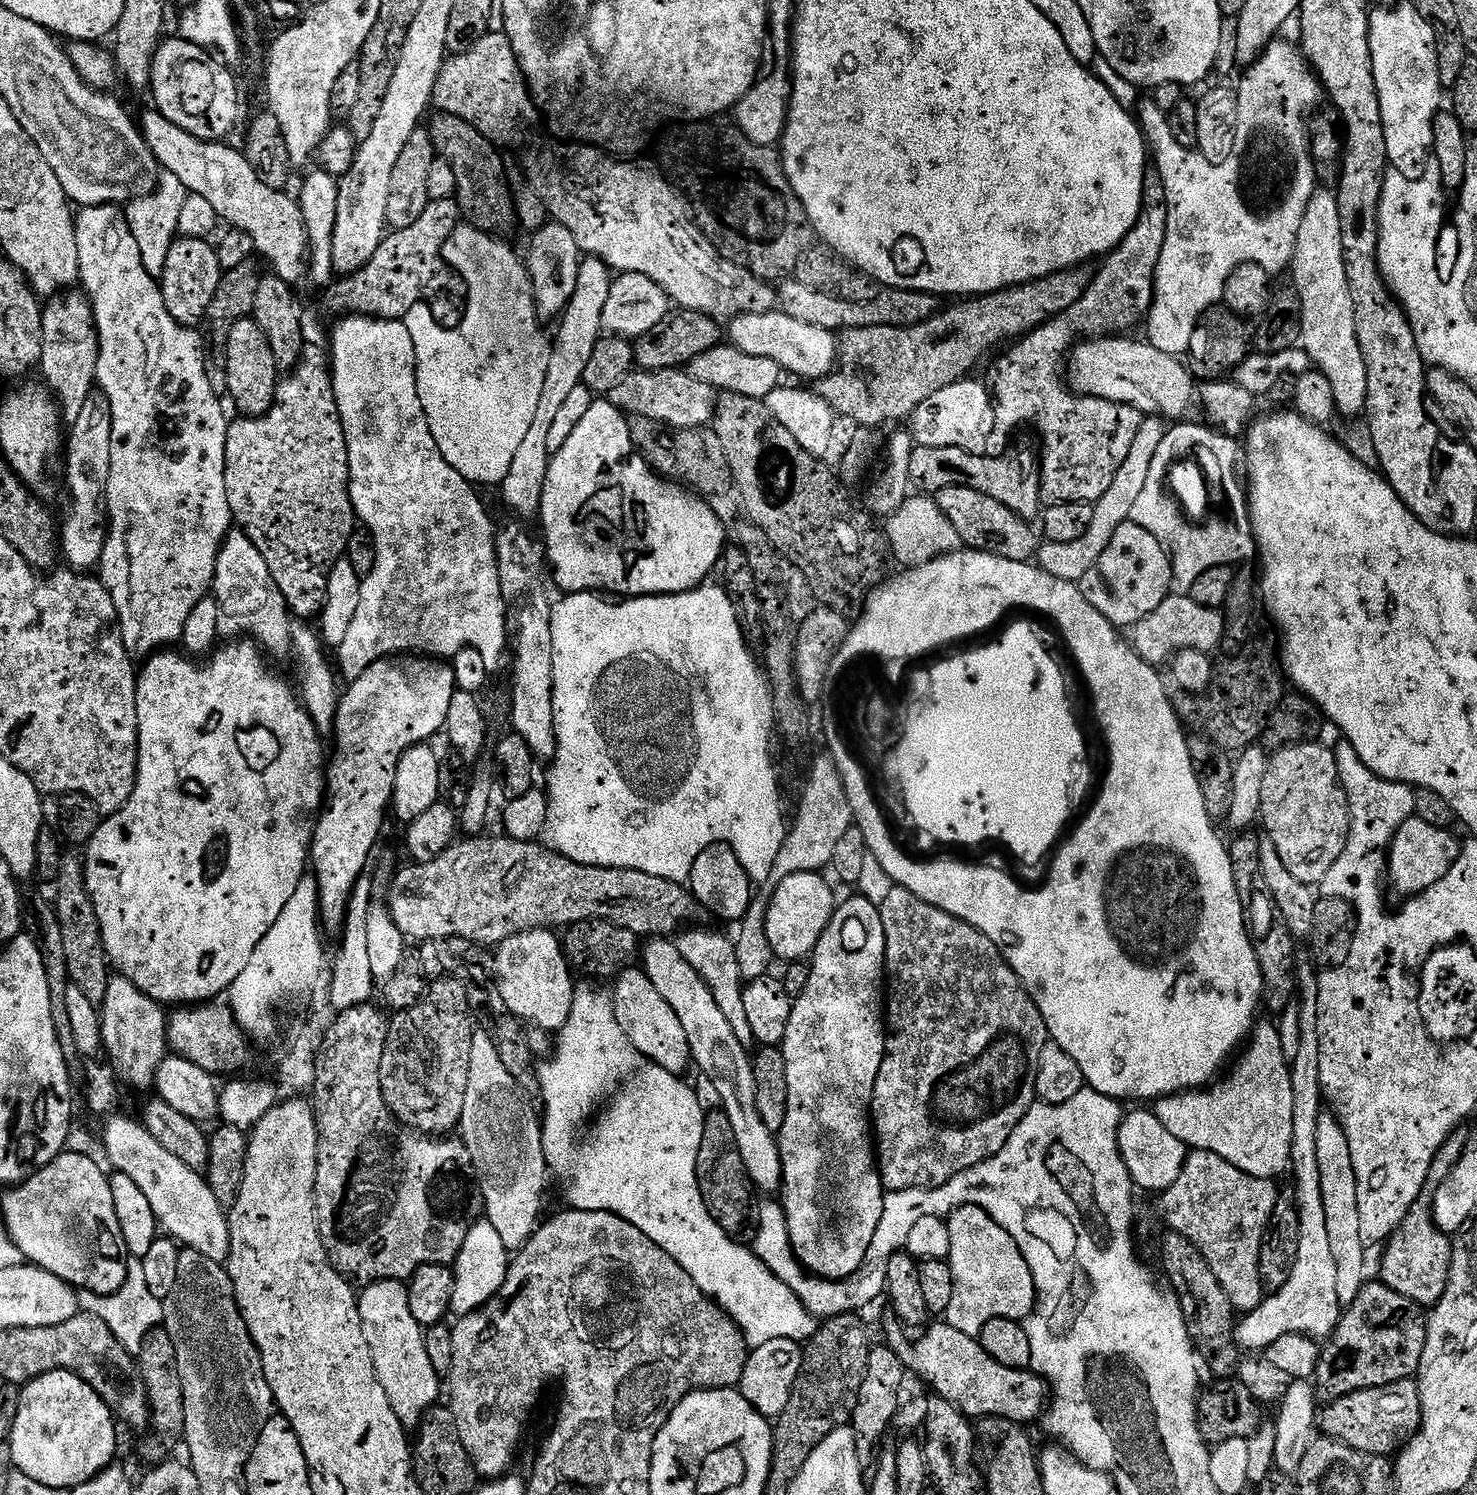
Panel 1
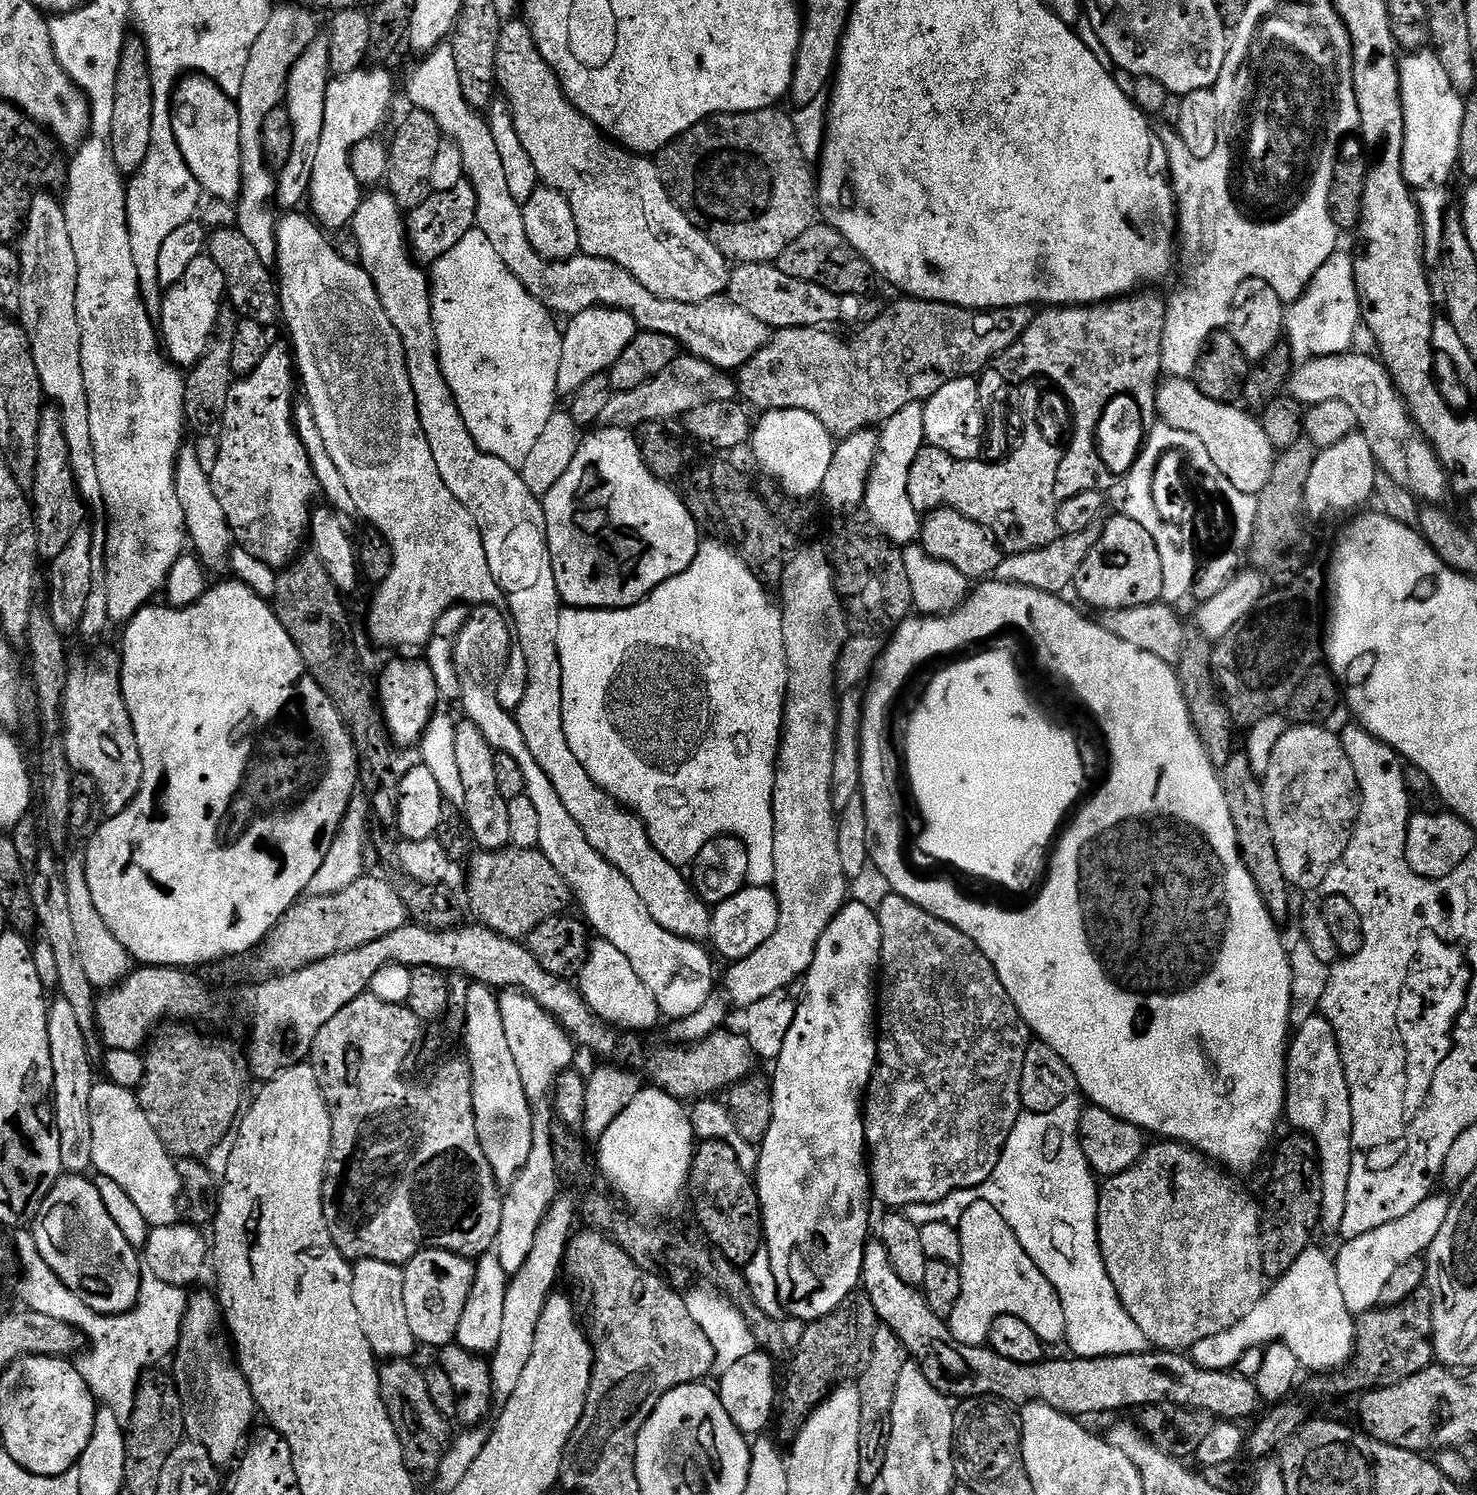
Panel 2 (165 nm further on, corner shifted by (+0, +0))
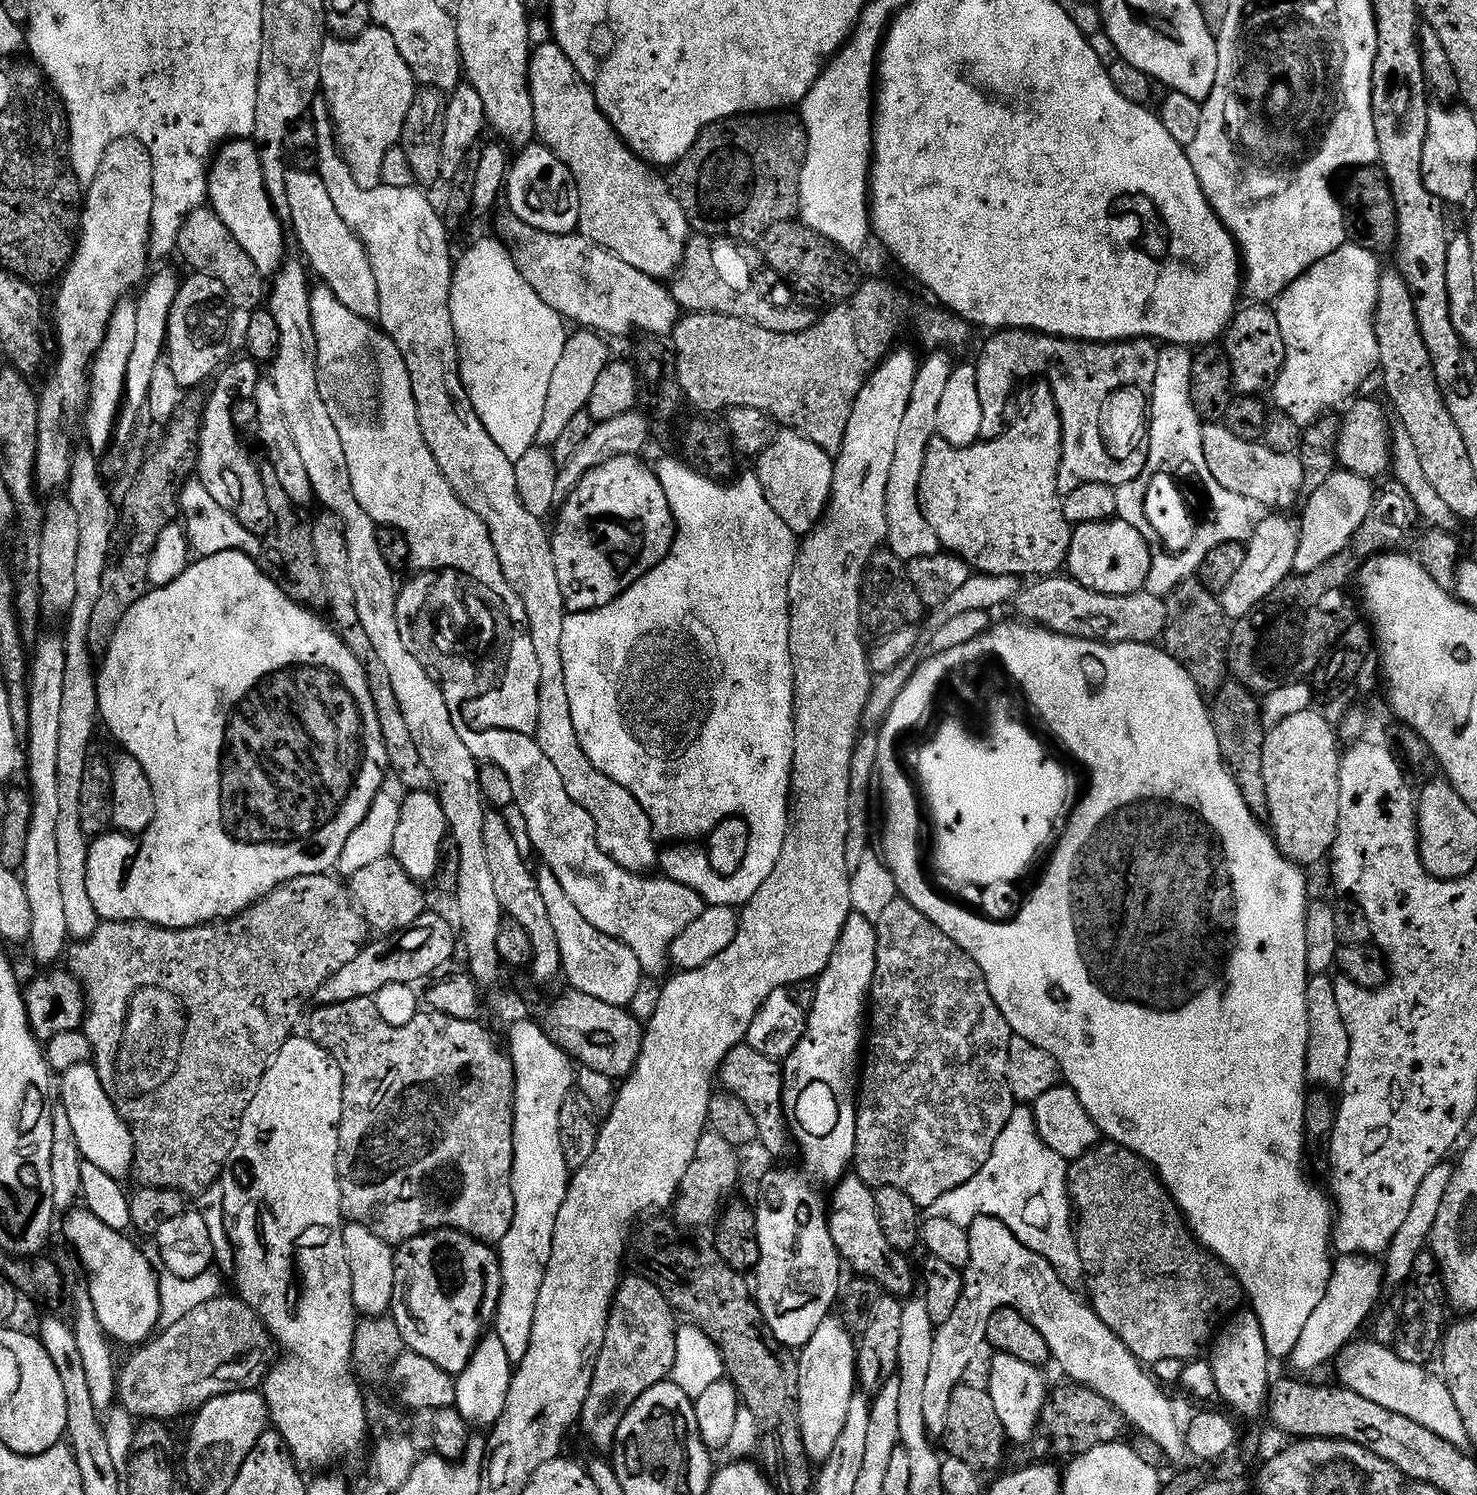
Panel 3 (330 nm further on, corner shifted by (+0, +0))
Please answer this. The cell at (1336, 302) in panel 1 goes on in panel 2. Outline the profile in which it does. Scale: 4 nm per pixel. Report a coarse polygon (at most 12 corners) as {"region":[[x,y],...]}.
{"region":[[1363,432],[1319,449],[1304,487],[1309,517],[1373,499],[1378,469]]}

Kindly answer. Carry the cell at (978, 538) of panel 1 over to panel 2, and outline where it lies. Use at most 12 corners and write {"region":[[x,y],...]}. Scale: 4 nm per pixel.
{"region":[[953,508],[923,517],[920,547],[983,582],[998,570],[996,537]]}

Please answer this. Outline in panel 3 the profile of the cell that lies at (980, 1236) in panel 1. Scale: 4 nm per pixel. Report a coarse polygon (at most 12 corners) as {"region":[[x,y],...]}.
{"region":[[1000,1220],[968,1227],[962,1302],[939,1325],[928,1435],[999,1308],[1038,1329],[1073,1384],[1164,1456],[1189,1459],[1165,1389],[1054,1266]]}

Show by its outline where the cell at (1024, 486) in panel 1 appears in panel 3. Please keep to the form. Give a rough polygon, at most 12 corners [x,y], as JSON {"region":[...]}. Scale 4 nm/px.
{"region":[[1019,389],[993,440],[935,436],[920,505],[973,573],[1051,578],[1062,418]]}

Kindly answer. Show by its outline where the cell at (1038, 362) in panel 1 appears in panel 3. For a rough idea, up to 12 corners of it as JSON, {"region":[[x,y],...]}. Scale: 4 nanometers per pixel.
{"region":[[1027,328],[991,333],[975,361],[980,440],[1003,431],[1016,379],[1108,392],[1148,384],[1151,340],[1093,344]]}

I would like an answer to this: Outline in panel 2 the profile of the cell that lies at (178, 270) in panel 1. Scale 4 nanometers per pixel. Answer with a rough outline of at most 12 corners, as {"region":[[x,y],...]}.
{"region":[[205,254],[163,293],[167,359],[191,369],[226,304],[224,272]]}

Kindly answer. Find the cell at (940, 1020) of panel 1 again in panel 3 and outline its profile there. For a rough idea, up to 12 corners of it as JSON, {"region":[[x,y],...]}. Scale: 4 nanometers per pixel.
{"region":[[874,921],[854,1175],[927,1210],[1018,1101],[974,958]]}

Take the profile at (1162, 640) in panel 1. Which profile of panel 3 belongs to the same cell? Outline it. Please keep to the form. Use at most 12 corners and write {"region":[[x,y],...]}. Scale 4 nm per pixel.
{"region":[[1268,514],[1246,541],[1246,562],[1219,593],[1241,620],[1293,575],[1300,534]]}

